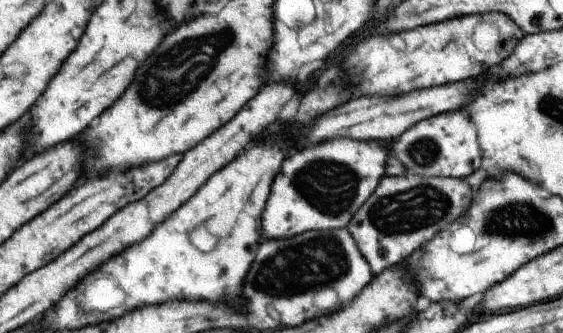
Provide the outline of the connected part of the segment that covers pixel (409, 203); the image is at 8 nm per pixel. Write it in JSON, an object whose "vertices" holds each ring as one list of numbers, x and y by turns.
{"vertices":[[403,174,382,176,373,192,355,211,345,228,373,274,400,263,433,238,445,222,451,224,471,202,472,190,463,179]]}

